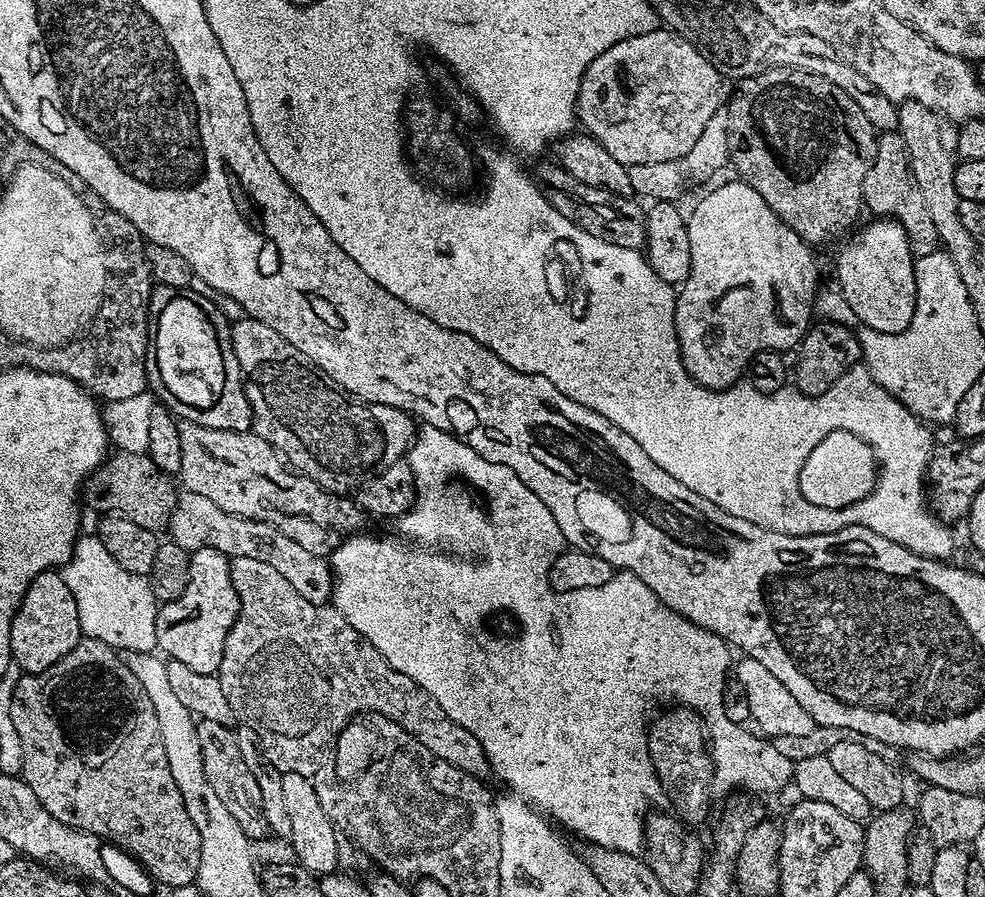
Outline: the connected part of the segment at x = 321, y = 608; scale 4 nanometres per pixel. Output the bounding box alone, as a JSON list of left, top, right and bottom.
[218,557,490,778]

